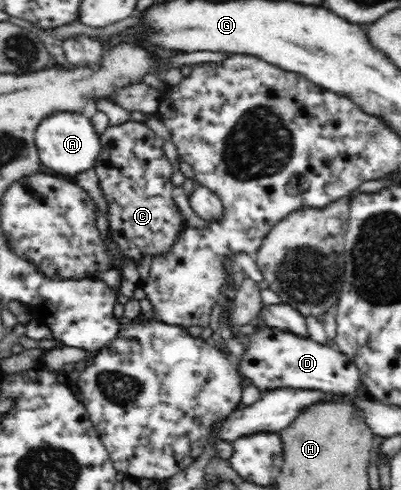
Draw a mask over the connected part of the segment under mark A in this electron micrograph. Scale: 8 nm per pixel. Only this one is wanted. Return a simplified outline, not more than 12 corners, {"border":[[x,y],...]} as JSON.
{"border":[[53,113],[36,128],[43,168],[74,179],[93,168],[100,137],[89,115]]}

